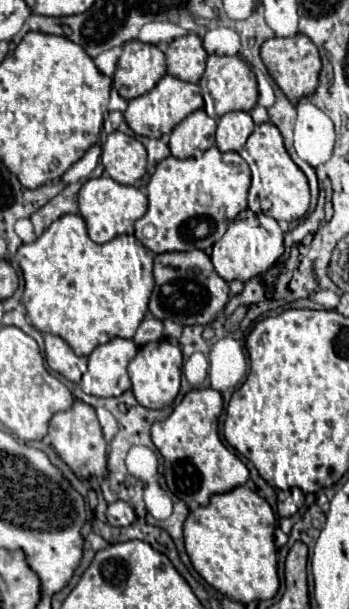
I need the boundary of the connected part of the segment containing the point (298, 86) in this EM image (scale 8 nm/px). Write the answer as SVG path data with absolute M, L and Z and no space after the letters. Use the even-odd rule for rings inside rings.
M298 34L294 38L270 38L262 44L260 52L262 52L262 60L264 60L270 76L274 78L278 88L286 94L286 98L292 104L298 104L300 98L312 96L316 92L322 62L320 62L318 48L314 46L314 42L308 36Z

